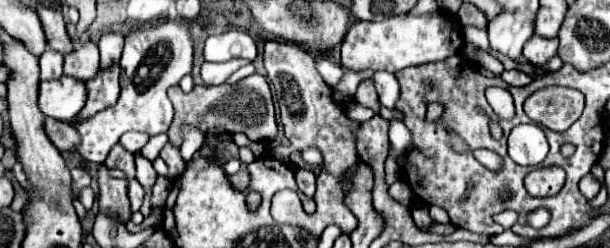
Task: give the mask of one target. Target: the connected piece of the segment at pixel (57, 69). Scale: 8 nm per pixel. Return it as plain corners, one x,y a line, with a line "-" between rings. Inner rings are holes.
46,50
40,56
40,78
42,80
52,80
60,78
64,70
64,56
56,50

